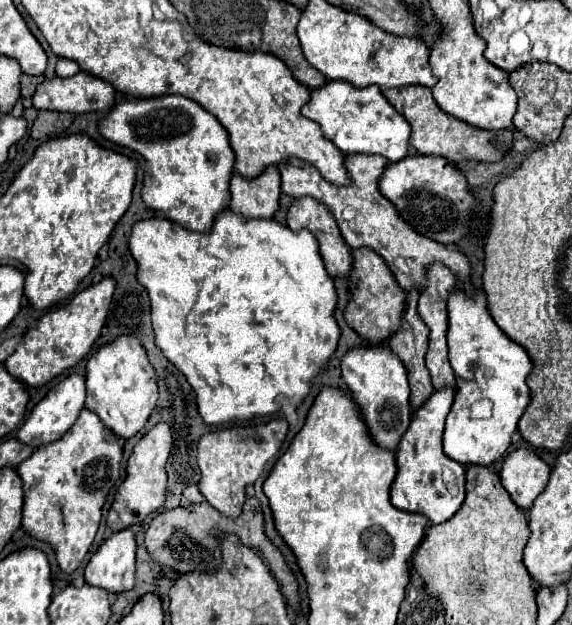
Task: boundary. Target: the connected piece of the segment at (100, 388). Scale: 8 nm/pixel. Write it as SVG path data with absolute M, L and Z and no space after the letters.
M121 335L115 341L99 347L87 361L87 399L85 399L85 407L93 413L97 413L101 417L101 421L119 437L133 437L135 433L141 431L141 427L145 425L145 421L149 419L151 411L155 409L157 403L157 375L155 369L151 367L151 361L147 359L147 351L143 349L143 345L139 343L139 339L135 335Z

